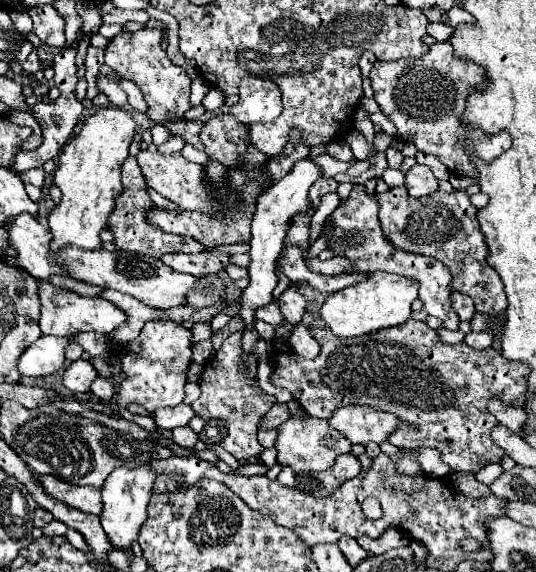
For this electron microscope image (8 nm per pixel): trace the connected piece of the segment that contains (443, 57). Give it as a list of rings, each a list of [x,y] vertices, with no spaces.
[[[437,42],[429,48],[427,54],[423,54],[423,58],[403,58],[403,60],[395,60],[395,62],[377,60],[373,64],[369,78],[371,78],[373,92],[375,92],[373,98],[377,100],[381,112],[395,124],[397,138],[401,138],[403,142],[413,142],[421,152],[435,156],[453,174],[477,178],[475,166],[471,164],[471,158],[467,156],[467,148],[465,148],[465,140],[463,140],[465,130],[459,120],[465,110],[467,94],[471,94],[477,86],[481,88],[485,84],[485,70],[481,70],[473,62],[461,62],[461,60],[453,58],[453,48],[449,42]]]

